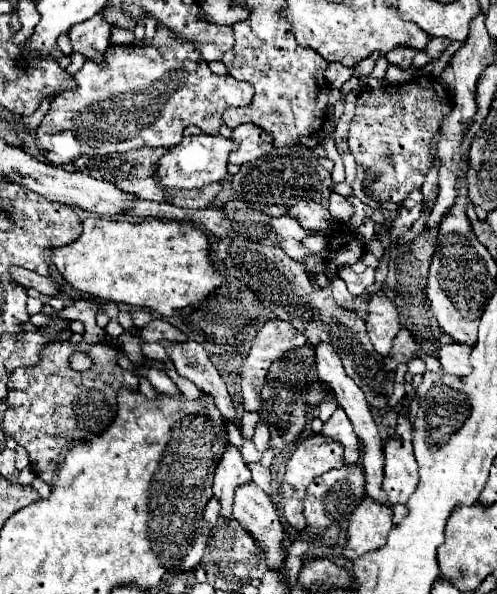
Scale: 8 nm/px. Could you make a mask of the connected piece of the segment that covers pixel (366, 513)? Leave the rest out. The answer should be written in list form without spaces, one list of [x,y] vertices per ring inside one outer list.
[[[364,494],[364,498],[360,498],[356,510],[350,516],[344,558],[356,560],[368,550],[378,550],[380,546],[384,546],[390,528],[392,528],[392,506],[376,502],[374,498]]]

